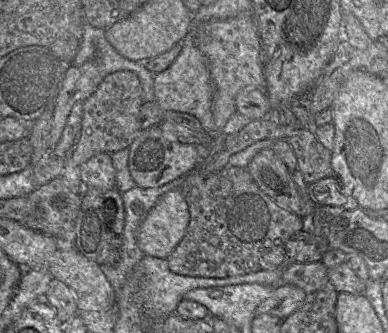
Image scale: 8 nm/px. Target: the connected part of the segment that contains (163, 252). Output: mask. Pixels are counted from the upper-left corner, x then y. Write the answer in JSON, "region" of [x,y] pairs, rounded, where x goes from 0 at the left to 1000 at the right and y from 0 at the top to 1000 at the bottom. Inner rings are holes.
{"region":[[[466,568],[420,583],[363,670],[353,730],[374,766],[433,775],[474,712],[490,664]]]}

